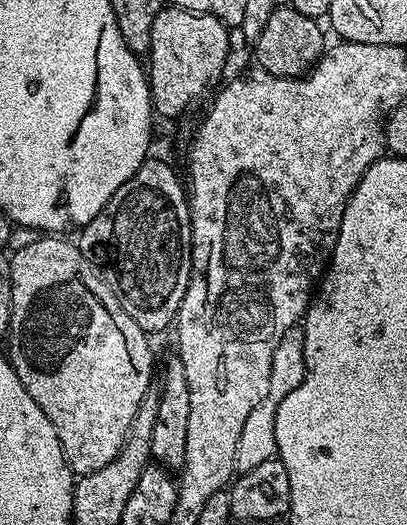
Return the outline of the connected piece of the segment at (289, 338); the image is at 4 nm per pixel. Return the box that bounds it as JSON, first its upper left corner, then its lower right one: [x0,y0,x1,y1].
[234,324,306,473]

